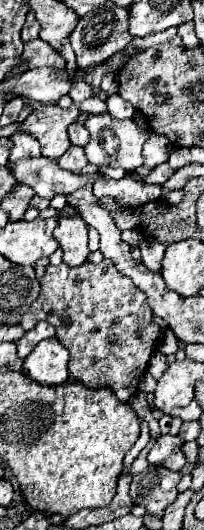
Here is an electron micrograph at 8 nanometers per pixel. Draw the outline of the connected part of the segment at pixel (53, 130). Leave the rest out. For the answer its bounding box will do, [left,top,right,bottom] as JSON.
[20,102,80,158]

